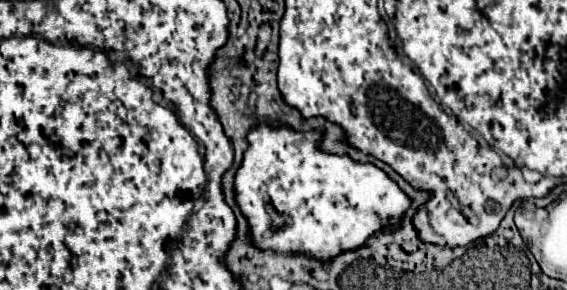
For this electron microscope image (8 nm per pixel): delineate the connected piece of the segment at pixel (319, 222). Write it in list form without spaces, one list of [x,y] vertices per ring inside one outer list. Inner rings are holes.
[[[263,123],[251,129],[247,141],[249,149],[245,151],[243,165],[235,175],[235,191],[243,215],[249,219],[251,237],[255,245],[261,245],[263,249],[279,253],[301,251],[325,261],[341,251],[357,249],[385,223],[397,223],[409,207],[407,195],[375,165],[355,163],[347,155],[337,157],[319,151],[317,133],[295,133],[285,127],[273,129],[269,123]]]

